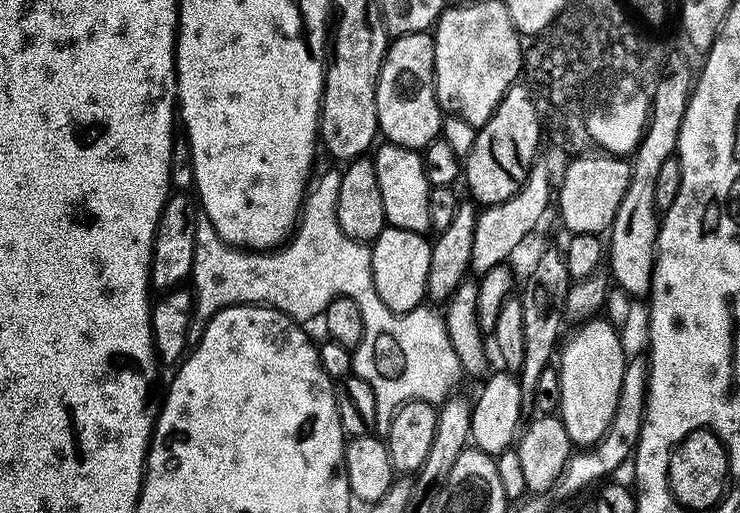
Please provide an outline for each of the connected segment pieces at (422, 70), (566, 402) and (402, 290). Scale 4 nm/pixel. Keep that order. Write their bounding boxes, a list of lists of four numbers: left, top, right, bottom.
[[378,32,445,150],[558,318,630,450],[371,226,433,316]]

